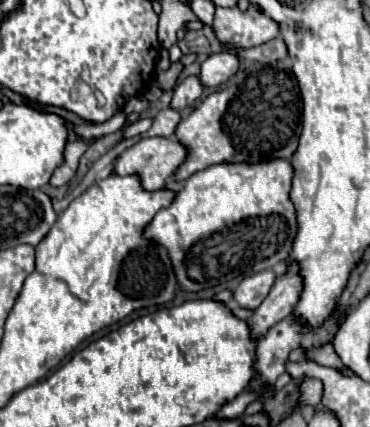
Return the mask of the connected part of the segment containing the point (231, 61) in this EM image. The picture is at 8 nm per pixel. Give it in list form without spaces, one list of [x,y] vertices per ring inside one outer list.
[[[229,52],[211,54],[203,64],[199,72],[199,80],[203,88],[217,88],[219,84],[225,84],[235,72],[239,70],[237,56]]]

